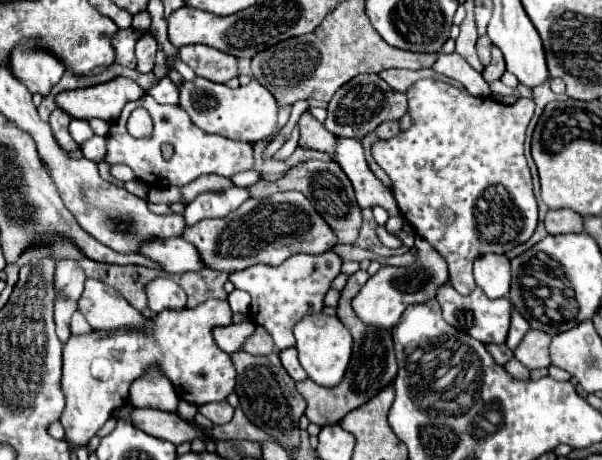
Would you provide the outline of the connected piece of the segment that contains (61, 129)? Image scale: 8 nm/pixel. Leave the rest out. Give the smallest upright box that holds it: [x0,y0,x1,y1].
[49,109,77,151]

